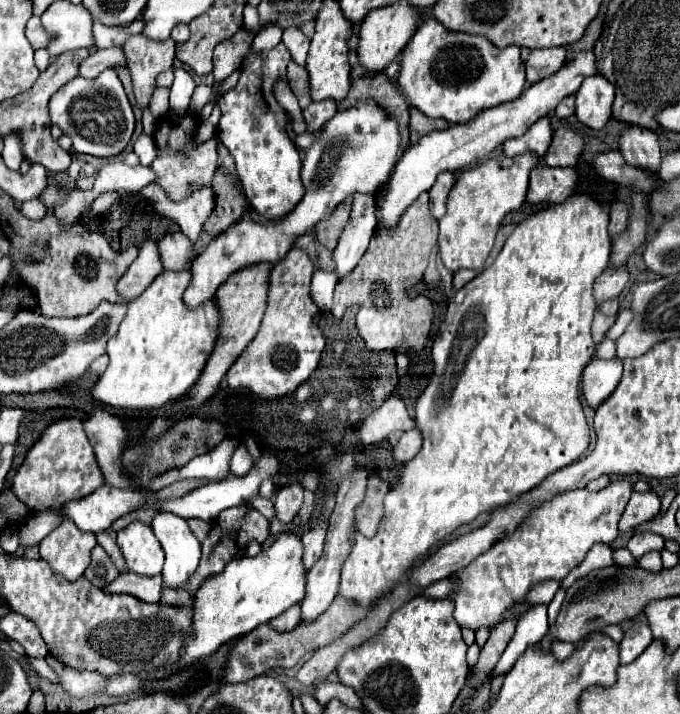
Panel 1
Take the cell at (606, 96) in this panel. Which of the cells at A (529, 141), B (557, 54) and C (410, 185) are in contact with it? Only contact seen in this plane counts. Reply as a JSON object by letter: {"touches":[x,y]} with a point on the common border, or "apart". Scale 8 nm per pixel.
{"A":"apart","B":"apart","C":{"touches":[583,81]}}

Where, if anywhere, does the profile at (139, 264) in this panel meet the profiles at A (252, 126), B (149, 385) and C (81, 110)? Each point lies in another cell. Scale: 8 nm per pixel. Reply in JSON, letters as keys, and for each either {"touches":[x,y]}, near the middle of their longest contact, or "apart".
{"A":"apart","B":{"touches":[145,288]},"C":"apart"}

